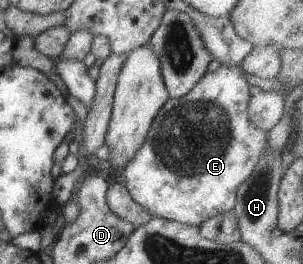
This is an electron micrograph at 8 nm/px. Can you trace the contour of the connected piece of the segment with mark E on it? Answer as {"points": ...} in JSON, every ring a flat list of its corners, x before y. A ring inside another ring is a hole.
{"points":[[221,64,215,71,203,74,203,77,201,77,185,95,178,98,169,98,157,110,147,130,145,141,134,153,134,156,122,171,123,179,125,179,124,186,127,188,131,199,133,199,137,205,140,205,147,213,150,213,151,217,157,216,164,220,171,220,180,224,198,227,200,223,205,222,206,219,214,215,231,213,236,200,237,186,252,172,261,148,267,143,266,131,255,127,249,121,246,109,251,96,247,89,249,89,249,84,247,84,245,80,245,72,240,64]]}

